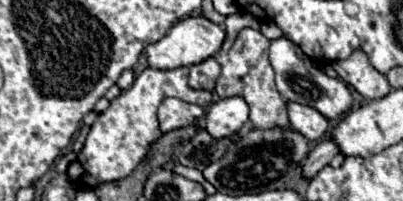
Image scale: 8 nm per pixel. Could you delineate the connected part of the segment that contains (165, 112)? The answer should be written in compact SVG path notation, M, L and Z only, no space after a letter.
M164 98L158 110L158 122L162 132L184 128L204 116L204 110L196 104L188 104L178 98Z

